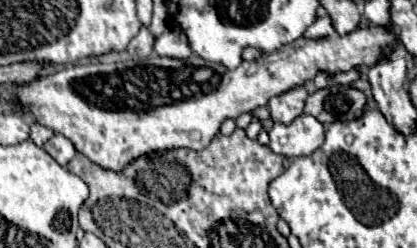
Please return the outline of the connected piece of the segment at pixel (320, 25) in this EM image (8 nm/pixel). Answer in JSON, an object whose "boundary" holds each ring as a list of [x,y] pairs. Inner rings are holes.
{"boundary":[[[329,16],[317,18],[303,34],[303,38],[309,38],[309,40],[323,40],[323,38],[335,38],[335,36],[337,36],[337,32],[335,32]]]}

